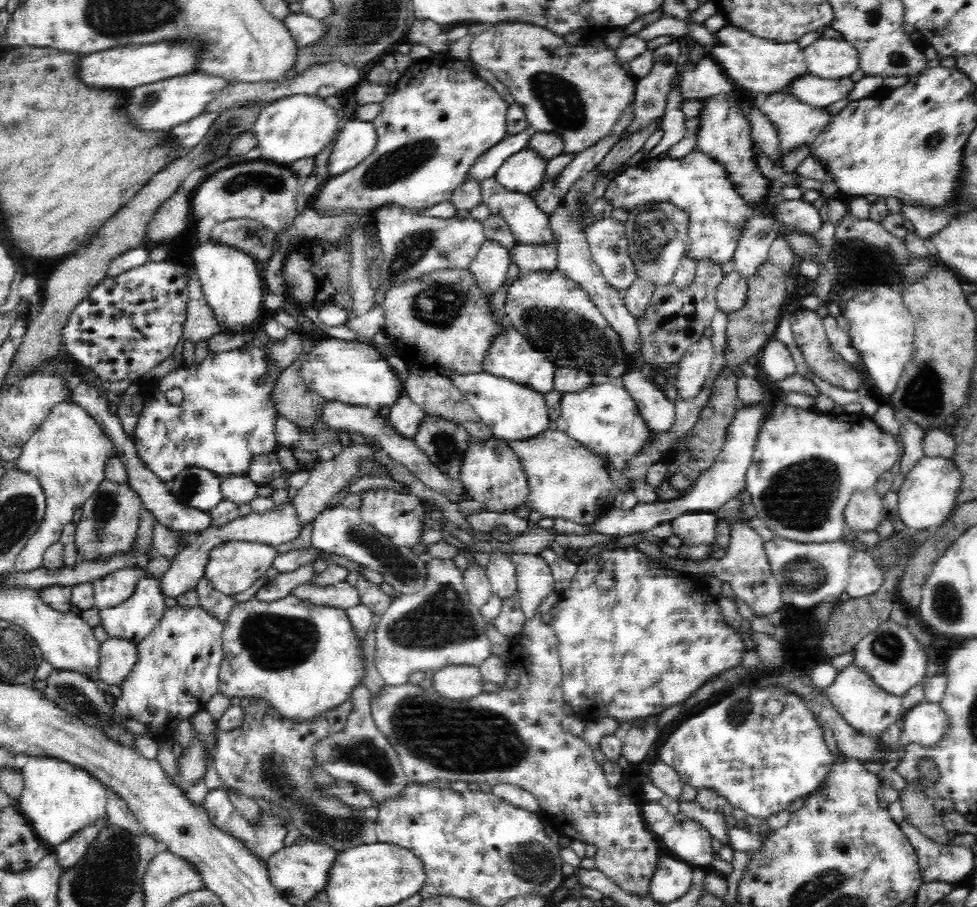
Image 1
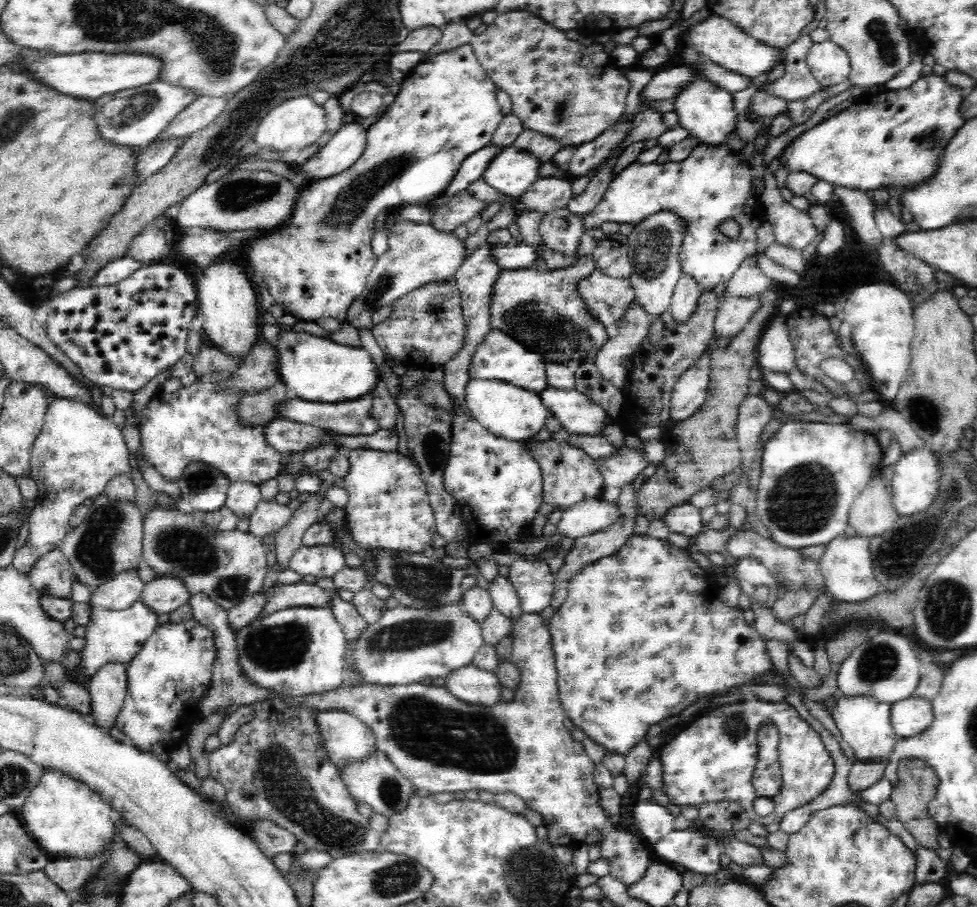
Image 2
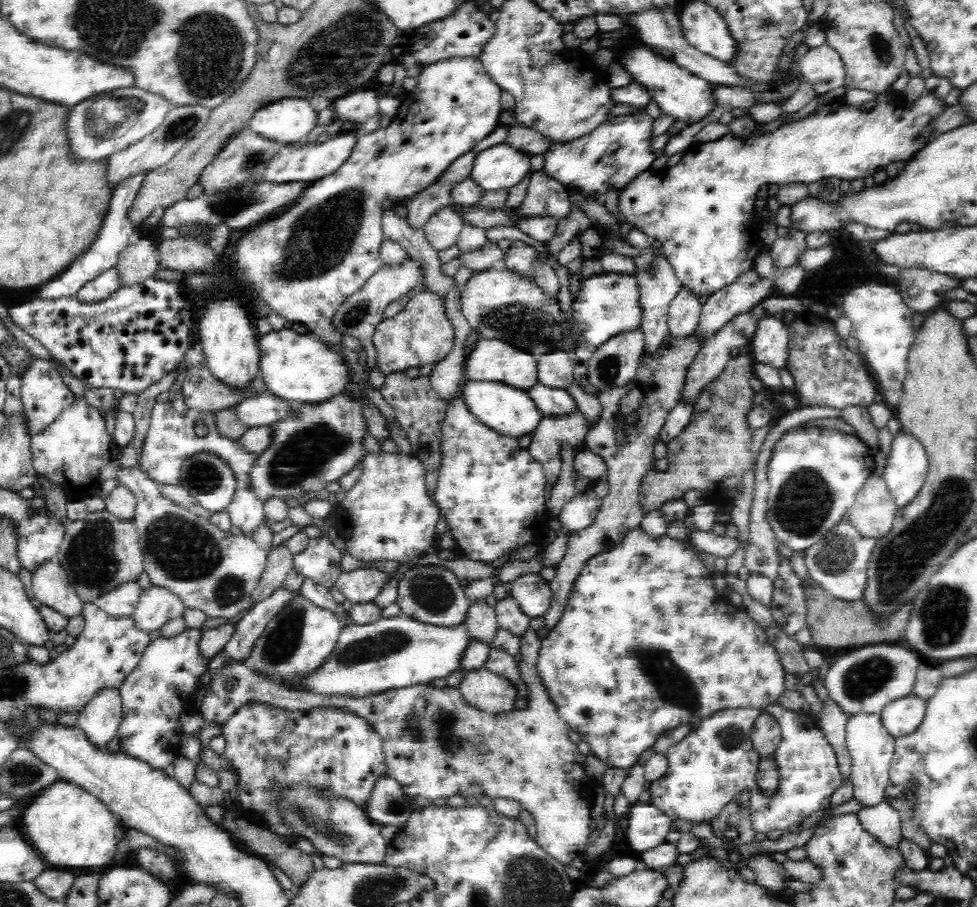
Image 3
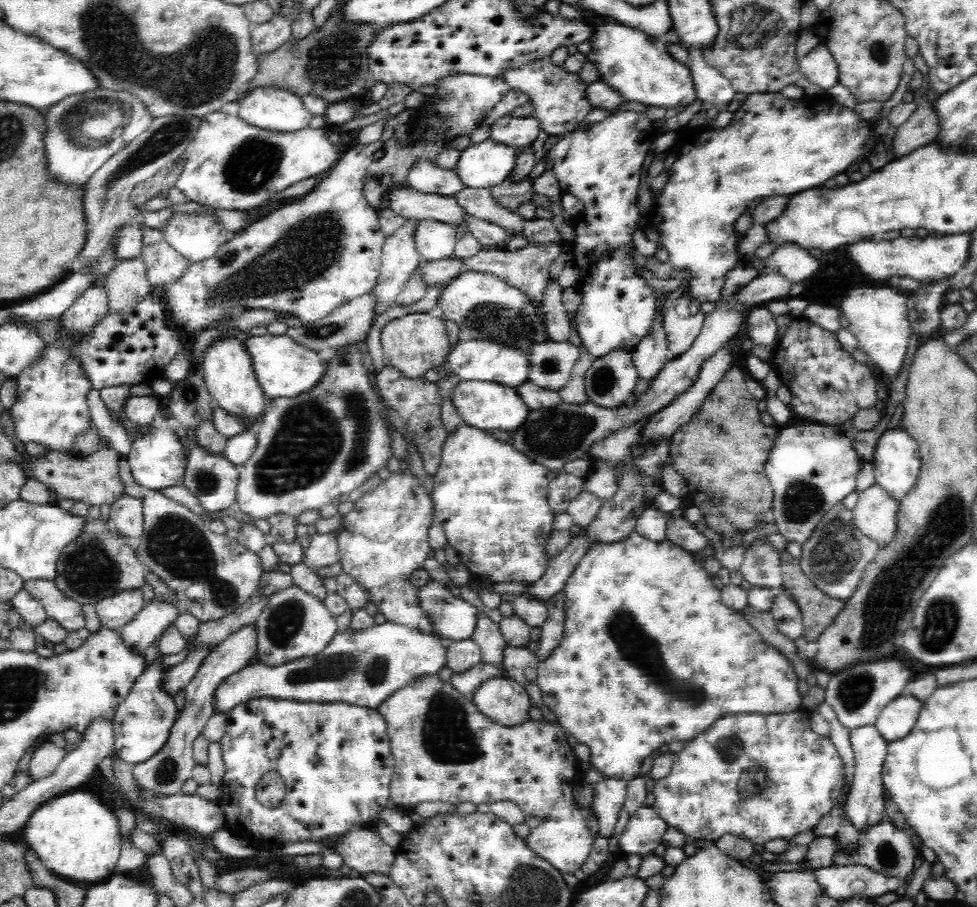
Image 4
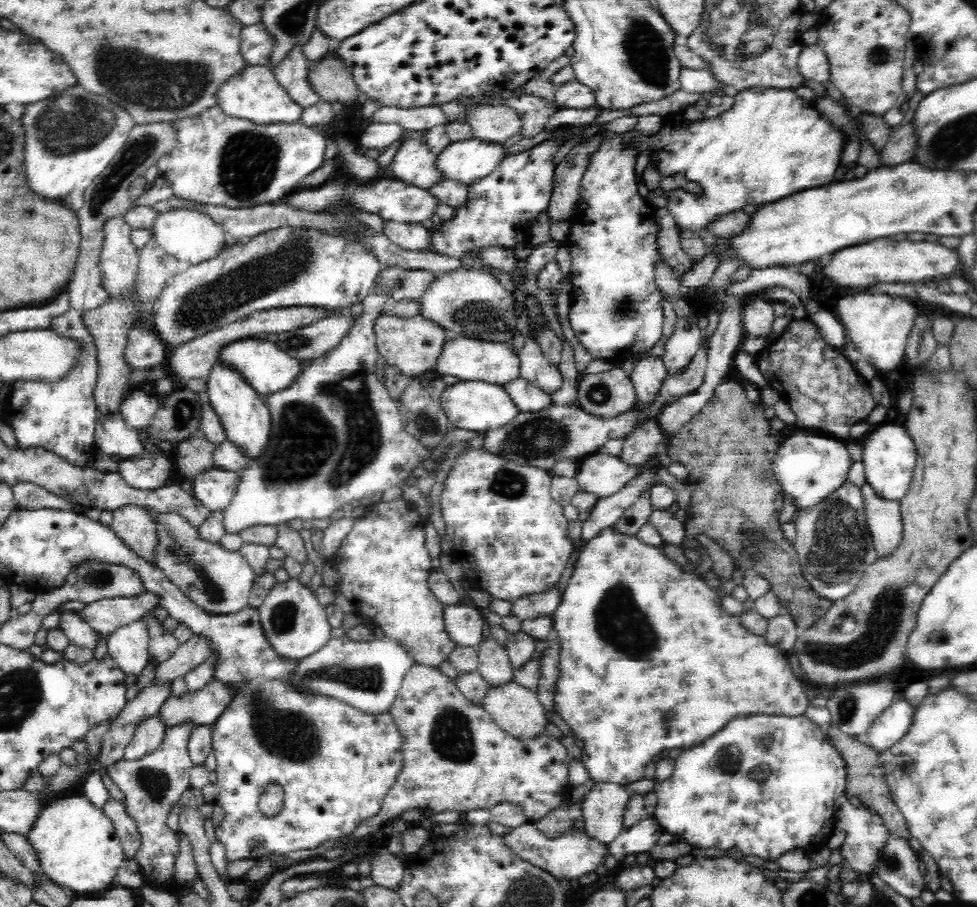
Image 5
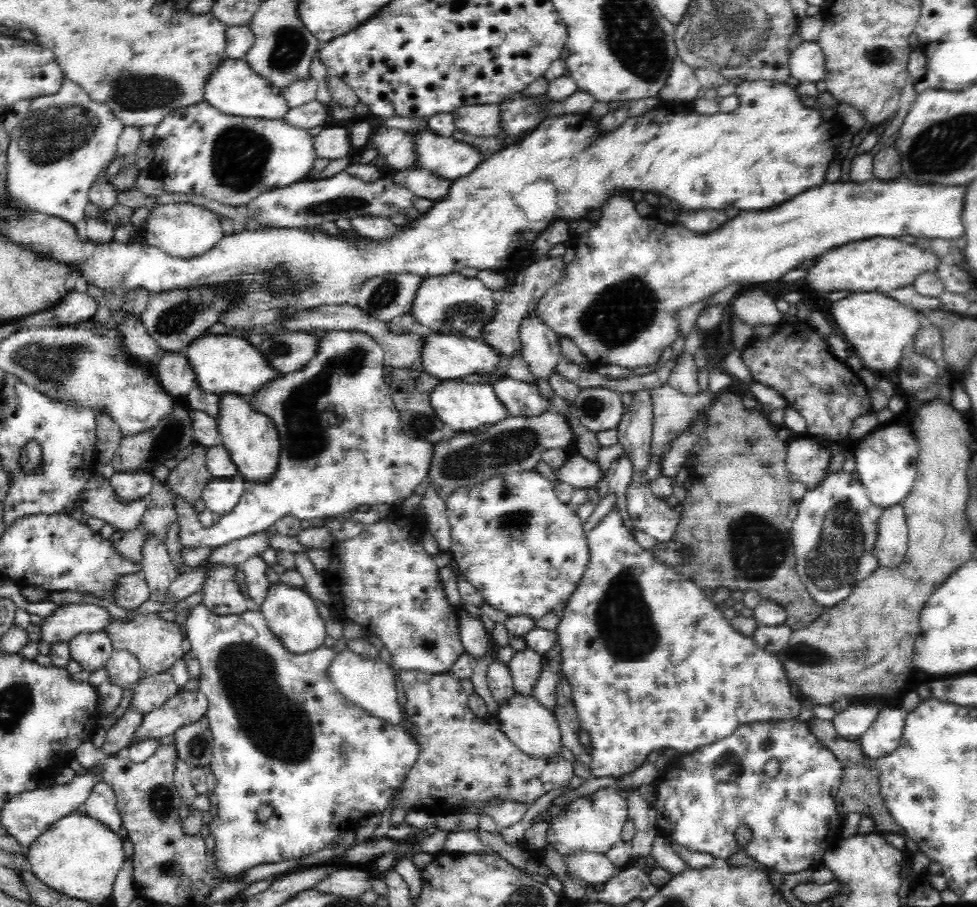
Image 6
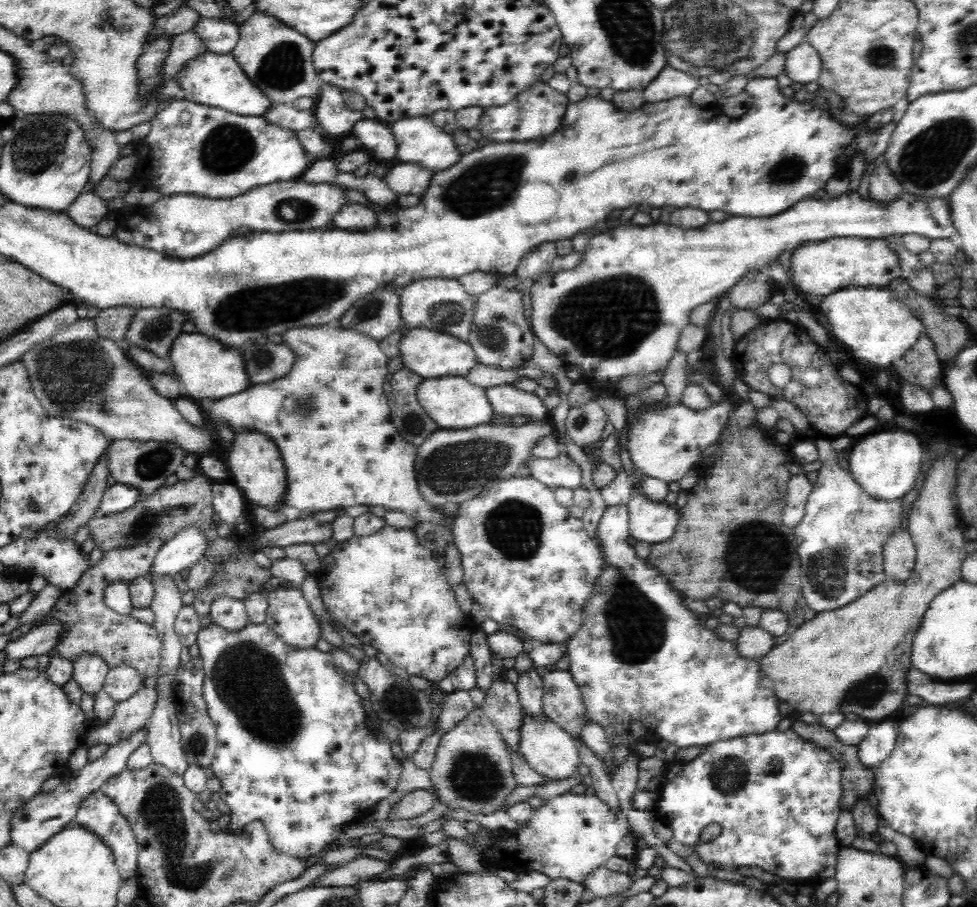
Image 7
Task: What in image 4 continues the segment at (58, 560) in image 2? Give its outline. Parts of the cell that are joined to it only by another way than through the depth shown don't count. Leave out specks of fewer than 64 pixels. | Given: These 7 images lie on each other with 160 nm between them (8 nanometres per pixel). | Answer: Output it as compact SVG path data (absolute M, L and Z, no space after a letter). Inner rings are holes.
M29 580L23 588L42 603L47 616L58 622L68 633L85 628L81 604L64 595L56 588L54 581Z

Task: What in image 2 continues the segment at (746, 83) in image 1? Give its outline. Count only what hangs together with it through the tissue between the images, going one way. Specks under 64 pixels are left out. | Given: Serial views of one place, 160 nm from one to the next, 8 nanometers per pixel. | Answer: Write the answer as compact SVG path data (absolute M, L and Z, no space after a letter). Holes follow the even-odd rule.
M711 11L706 19L696 22L690 29L686 30L683 39L688 39L688 43L698 53L715 62L716 65L720 65L722 69L732 71L732 73L748 79L755 79L764 72L770 73L776 64L782 60L782 57L786 55L785 50L765 46L759 40L744 34L743 30L734 26L726 18Z

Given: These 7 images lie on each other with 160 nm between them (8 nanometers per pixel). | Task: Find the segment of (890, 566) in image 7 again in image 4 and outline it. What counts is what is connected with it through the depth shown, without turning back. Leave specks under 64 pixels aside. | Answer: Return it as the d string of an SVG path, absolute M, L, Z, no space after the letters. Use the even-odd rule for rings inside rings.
M878 484L858 492L858 503L852 509L853 522L862 534L878 544L888 546L897 532L899 502Z

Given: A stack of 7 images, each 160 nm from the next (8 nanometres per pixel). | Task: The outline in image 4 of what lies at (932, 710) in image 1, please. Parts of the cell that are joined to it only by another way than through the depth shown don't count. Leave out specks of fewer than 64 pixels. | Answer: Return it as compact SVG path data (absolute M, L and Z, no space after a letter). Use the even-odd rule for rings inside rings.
M912 693L898 696L882 709L874 727L887 743L900 740L910 734L922 705L923 702L912 696Z

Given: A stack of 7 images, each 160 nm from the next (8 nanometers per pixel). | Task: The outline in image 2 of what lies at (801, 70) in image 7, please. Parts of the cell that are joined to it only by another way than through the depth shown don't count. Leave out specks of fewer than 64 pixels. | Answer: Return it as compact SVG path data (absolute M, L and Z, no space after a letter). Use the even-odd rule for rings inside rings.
M831 41L813 44L805 61L821 88L844 83L851 72L847 52Z

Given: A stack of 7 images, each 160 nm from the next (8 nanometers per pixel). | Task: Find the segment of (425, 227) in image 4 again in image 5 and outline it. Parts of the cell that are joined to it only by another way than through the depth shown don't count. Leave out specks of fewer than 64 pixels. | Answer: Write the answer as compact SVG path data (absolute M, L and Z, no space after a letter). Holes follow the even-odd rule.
M384 221L382 222L380 232L384 233L390 242L397 244L404 250L426 252L426 250L430 248L430 229L426 229L422 223L399 223L394 221Z

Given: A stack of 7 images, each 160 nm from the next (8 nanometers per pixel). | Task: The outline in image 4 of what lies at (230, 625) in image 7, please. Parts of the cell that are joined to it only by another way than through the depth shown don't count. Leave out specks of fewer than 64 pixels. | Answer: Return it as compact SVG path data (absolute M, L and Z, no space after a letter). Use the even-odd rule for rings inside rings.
M158 490L148 491L143 501L144 536L139 540L138 555L146 569L158 575L169 586L170 593L175 594L184 608L199 620L199 623L215 621L232 614L240 608L254 593L260 576L263 574L263 564L255 552L248 551L238 540L230 540L228 536L216 534L209 530L205 522L197 518L191 510L170 500ZM198 582L204 586L204 596L201 603L186 595L186 590Z

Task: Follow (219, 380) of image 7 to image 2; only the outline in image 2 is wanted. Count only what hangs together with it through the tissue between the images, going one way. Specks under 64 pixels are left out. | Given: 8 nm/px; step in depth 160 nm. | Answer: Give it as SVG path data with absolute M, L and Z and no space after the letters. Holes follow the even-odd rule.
M287 328L279 332L276 342L271 346L276 349L278 380L286 385L286 390L302 400L334 404L356 400L362 394L374 391L377 367L372 362L370 354L362 347L343 345L330 338L325 339Z

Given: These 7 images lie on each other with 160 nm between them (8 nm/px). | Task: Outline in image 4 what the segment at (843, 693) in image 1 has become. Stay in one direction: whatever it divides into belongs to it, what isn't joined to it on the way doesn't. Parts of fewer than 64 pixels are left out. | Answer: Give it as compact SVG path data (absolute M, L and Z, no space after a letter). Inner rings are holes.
M874 725L856 727L849 731L849 742L855 757L856 774L854 774L854 781L846 795L844 804L838 809L840 809L842 818L846 817L852 828L861 833L864 829L880 824L886 816L881 772L883 770L882 762L886 756L887 742Z

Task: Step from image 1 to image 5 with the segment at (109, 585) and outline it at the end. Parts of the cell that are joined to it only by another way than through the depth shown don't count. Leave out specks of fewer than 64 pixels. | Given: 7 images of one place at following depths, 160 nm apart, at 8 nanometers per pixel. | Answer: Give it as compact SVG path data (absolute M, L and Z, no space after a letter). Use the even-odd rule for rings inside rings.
M144 591L137 597L100 599L84 605L76 615L100 636L113 634L118 628L140 621L140 616L159 606L157 594Z

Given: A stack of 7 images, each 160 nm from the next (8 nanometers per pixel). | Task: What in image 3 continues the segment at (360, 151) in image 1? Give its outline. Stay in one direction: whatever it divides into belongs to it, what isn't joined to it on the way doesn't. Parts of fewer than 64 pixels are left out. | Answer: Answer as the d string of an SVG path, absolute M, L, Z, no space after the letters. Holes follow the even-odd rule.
M249 126L240 128L228 138L228 143L216 154L216 157L204 166L196 184L202 188L202 194L209 197L222 191L240 187L245 182L268 181L271 183L314 182L340 168L352 153L357 140L357 131L337 133L335 137L318 144L308 143L306 139L286 145L267 140L253 132Z

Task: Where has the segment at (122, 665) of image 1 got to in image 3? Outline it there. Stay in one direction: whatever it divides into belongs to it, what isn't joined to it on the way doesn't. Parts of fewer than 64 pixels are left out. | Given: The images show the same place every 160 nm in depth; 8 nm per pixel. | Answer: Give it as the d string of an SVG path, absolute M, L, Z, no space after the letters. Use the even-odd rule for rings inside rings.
M104 687L85 709L79 712L79 729L84 731L88 741L98 749L106 749L106 745L117 736L121 722L122 703L119 689Z

